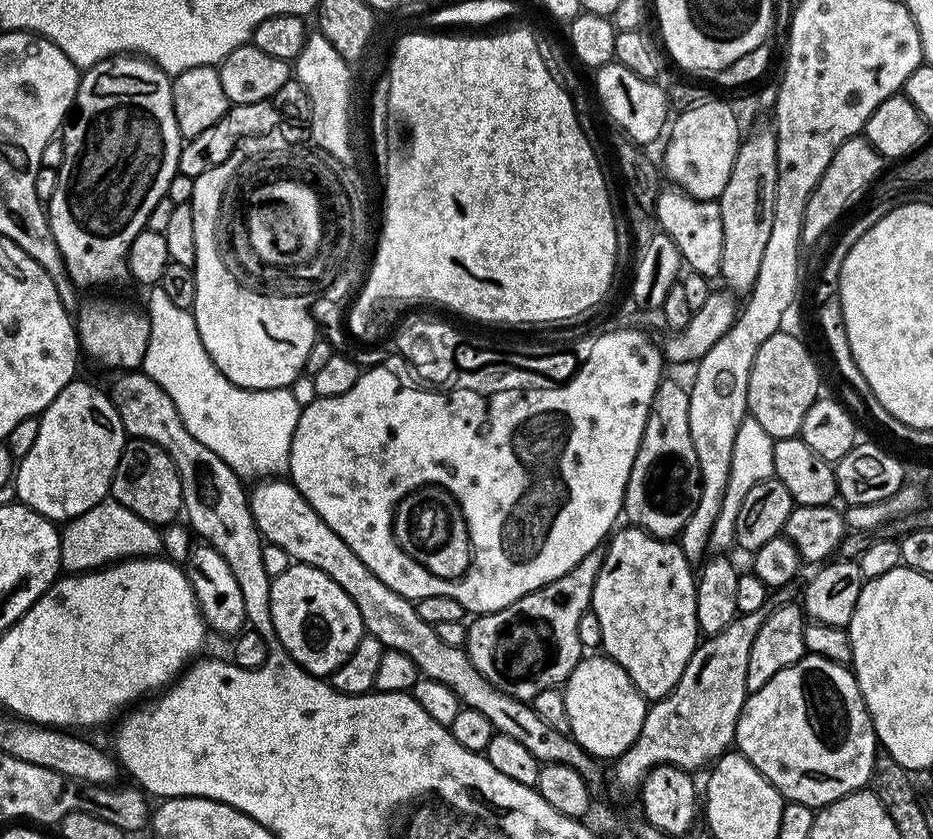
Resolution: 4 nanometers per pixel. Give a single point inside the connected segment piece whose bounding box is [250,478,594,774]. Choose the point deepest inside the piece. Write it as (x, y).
(284, 518)

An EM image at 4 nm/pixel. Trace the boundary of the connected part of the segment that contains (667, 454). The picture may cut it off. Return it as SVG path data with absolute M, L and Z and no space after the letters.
M661 379L652 399L652 409L630 470L624 491L623 515L629 525L642 528L659 540L679 537L700 497L698 454L690 442L688 388L676 380Z

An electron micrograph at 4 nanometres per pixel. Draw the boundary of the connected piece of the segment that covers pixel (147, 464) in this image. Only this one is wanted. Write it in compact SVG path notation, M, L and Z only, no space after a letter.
M135 438L129 439L124 445L120 461L112 475L110 496L111 499L122 502L126 510L134 510L138 518L146 518L146 522L157 526L173 523L184 507L182 486L174 462L154 442Z

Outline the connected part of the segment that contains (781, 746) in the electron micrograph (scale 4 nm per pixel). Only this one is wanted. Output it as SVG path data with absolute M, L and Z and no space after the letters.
M805 654L798 662L786 666L786 670L778 670L778 674L774 674L774 678L770 678L770 682L766 682L766 686L762 686L762 690L748 693L748 699L745 700L742 706L742 714L738 718L734 744L738 751L780 791L785 801L793 804L805 804L807 808L813 810L819 810L826 807L827 804L833 804L835 800L848 796L851 792L861 791L871 781L878 751L876 731L872 725L870 714L864 705L855 672L852 671L851 667L842 665L837 661L811 654Z

